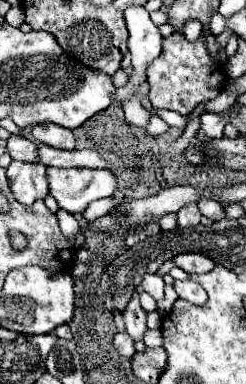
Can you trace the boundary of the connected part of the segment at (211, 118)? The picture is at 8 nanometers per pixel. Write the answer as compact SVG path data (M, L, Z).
M203 113L201 115L201 129L213 137L213 139L221 139L223 137L223 129L229 123L229 115L227 113Z

